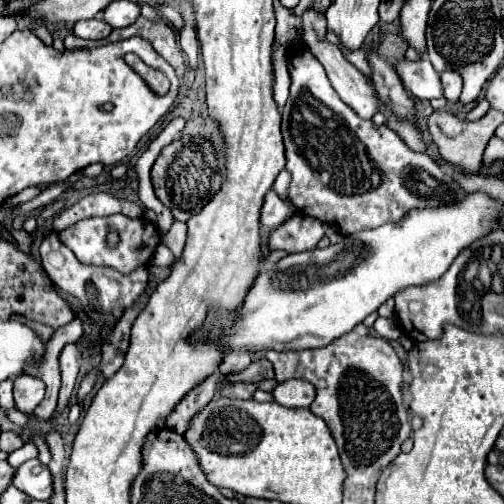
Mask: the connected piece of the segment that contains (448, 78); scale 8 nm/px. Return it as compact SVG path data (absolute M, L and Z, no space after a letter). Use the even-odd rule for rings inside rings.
M447 70L441 74L441 84L443 84L443 96L449 102L457 102L461 94L461 76L453 70Z

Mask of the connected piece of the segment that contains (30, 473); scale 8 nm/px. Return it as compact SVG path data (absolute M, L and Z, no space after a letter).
M37 458L27 460L17 468L13 484L35 500L49 500L53 494L53 476Z

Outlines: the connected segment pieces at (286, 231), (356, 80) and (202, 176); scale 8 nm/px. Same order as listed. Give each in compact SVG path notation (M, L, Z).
M297 214L295 218L287 220L279 230L275 230L269 238L269 246L271 250L287 250L287 252L303 252L303 250L313 250L317 246L317 242L325 236L327 232L327 224L311 218L311 216L303 216Z
M307 8L307 10L303 12L303 28L305 28L305 36L303 36L305 46L307 46L309 52L311 52L311 54L323 64L323 68L325 68L325 72L327 72L331 84L333 84L333 88L335 88L337 94L339 94L339 98L341 98L347 106L351 106L361 118L371 120L371 118L379 112L379 104L377 104L377 96L375 96L375 88L367 82L367 78L365 78L365 76L363 76L363 74L361 74L351 62L345 60L345 56L341 54L341 50L325 38L325 30L327 30L325 14L317 12L315 8Z
M183 136L163 148L151 170L151 178L157 198L173 212L175 220L187 222L189 216L197 214L209 202L209 198L221 188L223 178L221 174L217 174L219 170L215 162L215 150L205 138Z

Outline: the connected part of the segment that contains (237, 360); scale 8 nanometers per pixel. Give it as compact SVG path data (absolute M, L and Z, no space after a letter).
M229 352L223 358L223 364L221 364L219 370L221 370L221 374L235 374L235 372L245 370L249 364L251 364L249 352Z

